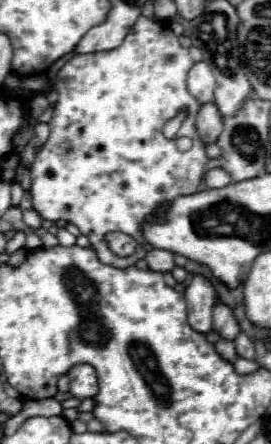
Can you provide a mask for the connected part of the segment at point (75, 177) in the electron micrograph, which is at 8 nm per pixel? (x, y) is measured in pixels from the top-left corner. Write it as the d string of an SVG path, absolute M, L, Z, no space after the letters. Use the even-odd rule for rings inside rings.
M140 16L122 46L108 52L76 54L56 76L58 102L54 106L52 120L48 122L50 138L38 150L32 164L32 204L44 220L66 220L76 224L80 232L90 238L92 248L104 264L128 268L144 258L146 250L142 250L142 246L146 240L142 236L142 224L154 218L158 206L172 202L182 194L194 194L206 172L208 156L204 152L204 142L198 140L196 134L196 114L200 110L200 102L196 102L186 88L188 70L192 66L194 62L190 52L180 46L178 36L174 36L168 24ZM184 108L188 108L190 114L182 122L178 136L188 136L194 140L194 146L188 152L180 152L176 142L166 140L162 134L164 124ZM108 232L124 232L132 236L138 244L136 252L126 258L116 256L108 248Z

